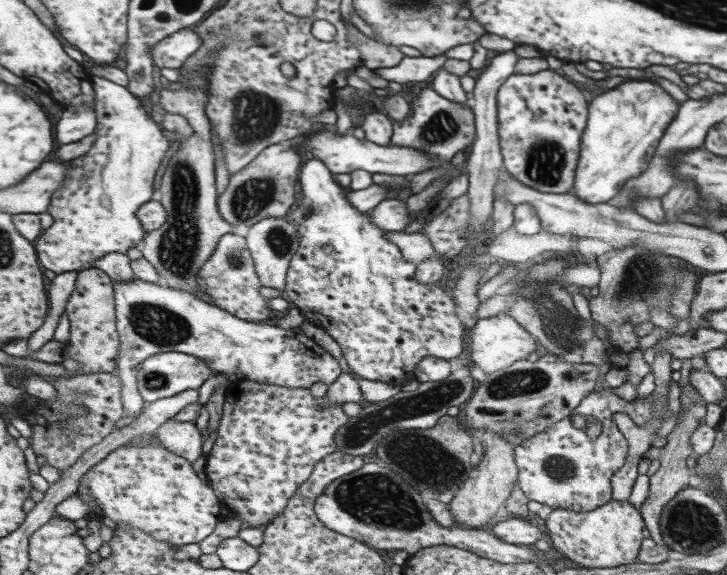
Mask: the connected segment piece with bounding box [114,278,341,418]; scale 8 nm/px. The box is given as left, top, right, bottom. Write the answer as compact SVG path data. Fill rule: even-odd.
M141 279L131 282L114 282L116 302L116 322L122 350L119 353L118 374L123 382L123 399L125 416L139 416L147 406L138 389L137 366L153 355L162 352L184 352L205 360L213 368L215 375L227 376L228 381L238 379L253 380L259 384L275 384L285 388L309 388L313 382L331 384L341 372L337 360L325 350L294 329L282 330L274 323L255 323L240 320L226 309L213 304L210 299L201 298L185 292L183 289L171 288L166 284L153 284Z

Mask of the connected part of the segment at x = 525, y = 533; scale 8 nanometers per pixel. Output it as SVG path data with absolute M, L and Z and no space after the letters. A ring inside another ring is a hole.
M511 517L511 519L496 523L491 532L501 541L514 545L531 546L536 540L544 538L537 526L519 517Z

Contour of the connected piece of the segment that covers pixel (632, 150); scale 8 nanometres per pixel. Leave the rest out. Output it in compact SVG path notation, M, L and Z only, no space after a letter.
M652 78L635 80L635 82L631 82L631 80L627 79L625 84L619 83L612 89L604 90L603 93L591 99L591 120L587 120L587 136L583 136L583 160L579 160L579 180L575 180L575 192L573 192L572 195L578 200L581 200L584 204L607 203L609 198L613 198L613 196L621 190L621 186L623 186L623 182L625 182L627 178L633 178L633 176L637 177L642 174L655 152L655 147L658 146L659 139L665 134L667 126L670 126L669 120L675 118L677 114L677 104L673 102L673 98L671 98L666 91L661 89L658 84L653 82Z

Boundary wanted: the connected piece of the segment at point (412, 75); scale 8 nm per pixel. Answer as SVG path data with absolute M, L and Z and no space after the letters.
M445 55L426 57L408 57L403 59L397 65L391 68L375 68L373 73L385 79L388 82L403 84L404 82L424 82L437 69L441 69L445 62Z

